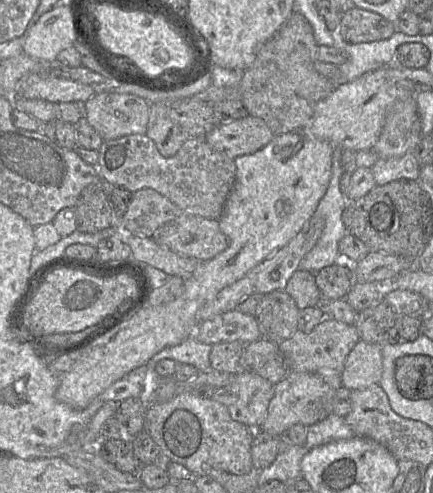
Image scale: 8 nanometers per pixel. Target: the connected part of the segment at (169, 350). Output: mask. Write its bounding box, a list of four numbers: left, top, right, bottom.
[139,336,211,411]

